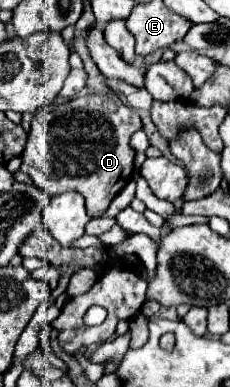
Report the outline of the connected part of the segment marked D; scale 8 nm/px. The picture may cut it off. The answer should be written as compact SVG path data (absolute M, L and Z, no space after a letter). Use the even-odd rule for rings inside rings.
M87 95L81 99L65 101L49 111L37 111L33 117L31 133L27 137L27 147L21 155L21 171L33 177L35 185L49 195L59 195L63 191L77 191L85 199L87 215L103 217L109 203L121 189L131 181L133 175L133 149L129 147L131 135L141 129L139 115L125 107L117 95Z

